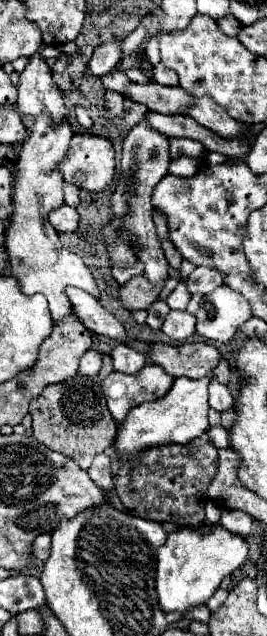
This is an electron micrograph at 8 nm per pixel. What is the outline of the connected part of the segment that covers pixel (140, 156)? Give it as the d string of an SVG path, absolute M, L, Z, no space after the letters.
M144 120L138 122L124 138L122 142L122 164L120 164L120 176L116 182L116 190L110 198L112 214L114 218L122 218L122 226L130 236L130 242L138 246L138 258L146 266L144 274L150 278L150 282L166 282L168 280L168 262L164 256L164 250L160 246L160 240L156 236L156 226L152 220L152 204L150 194L154 186L168 174L170 164L170 150L168 140L164 134L152 130Z

